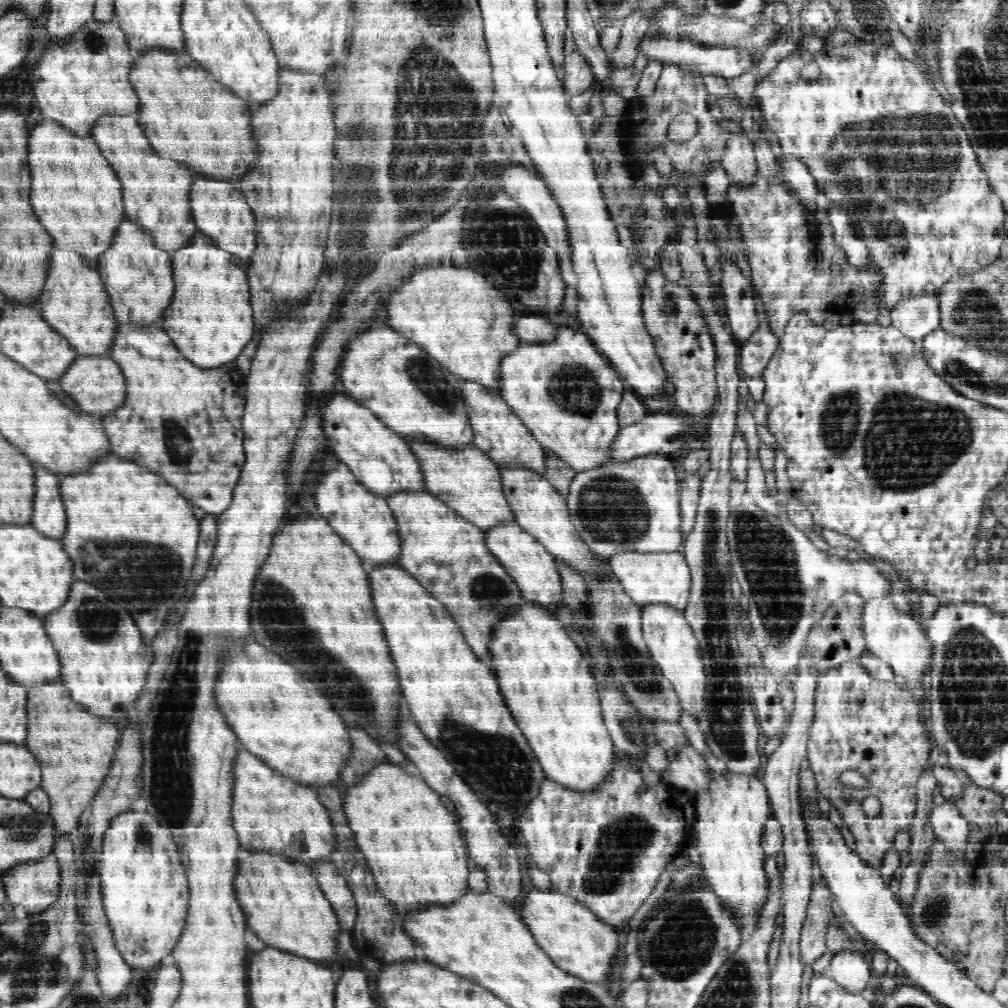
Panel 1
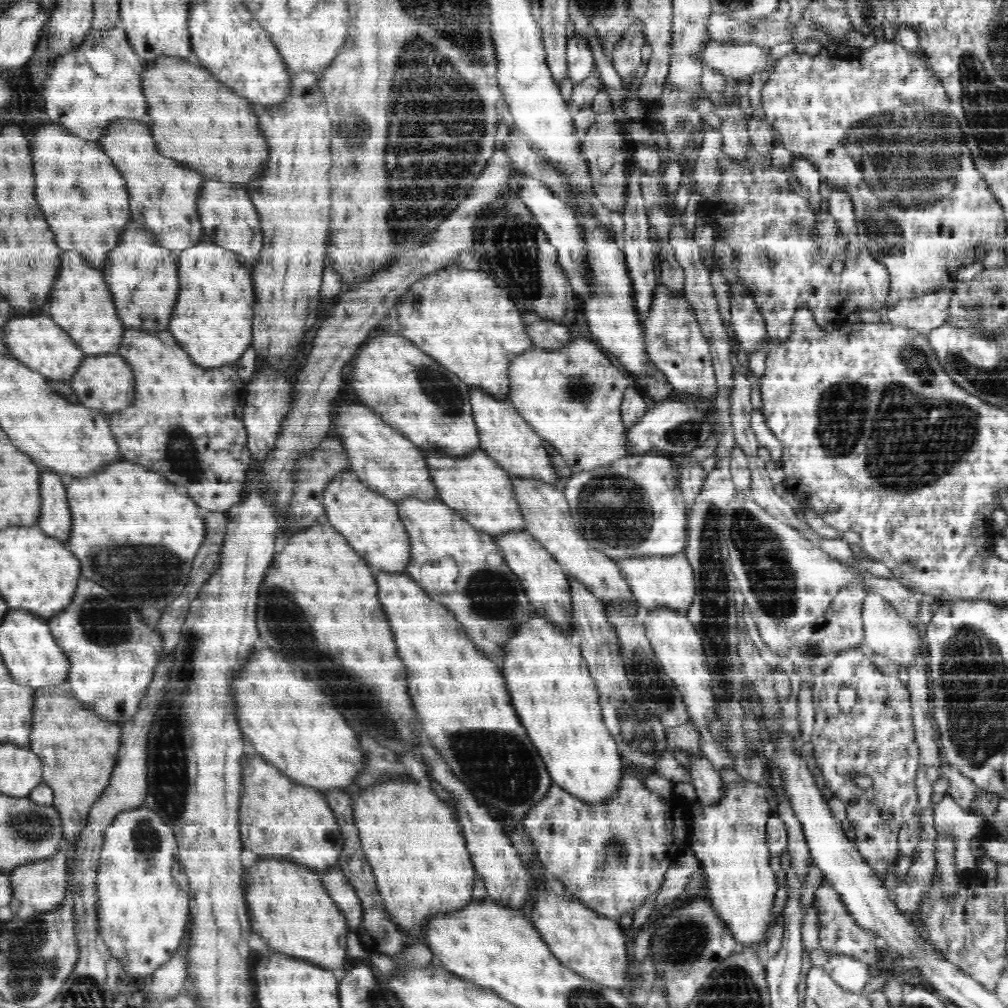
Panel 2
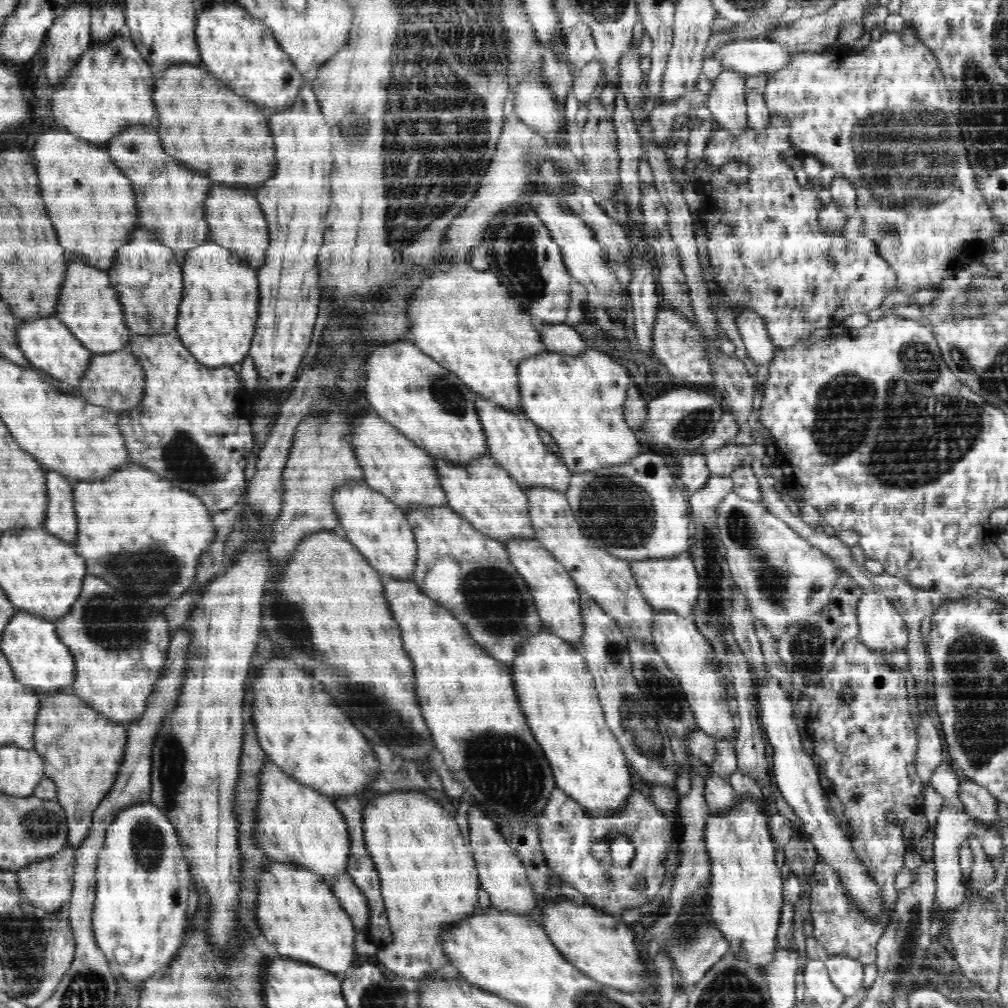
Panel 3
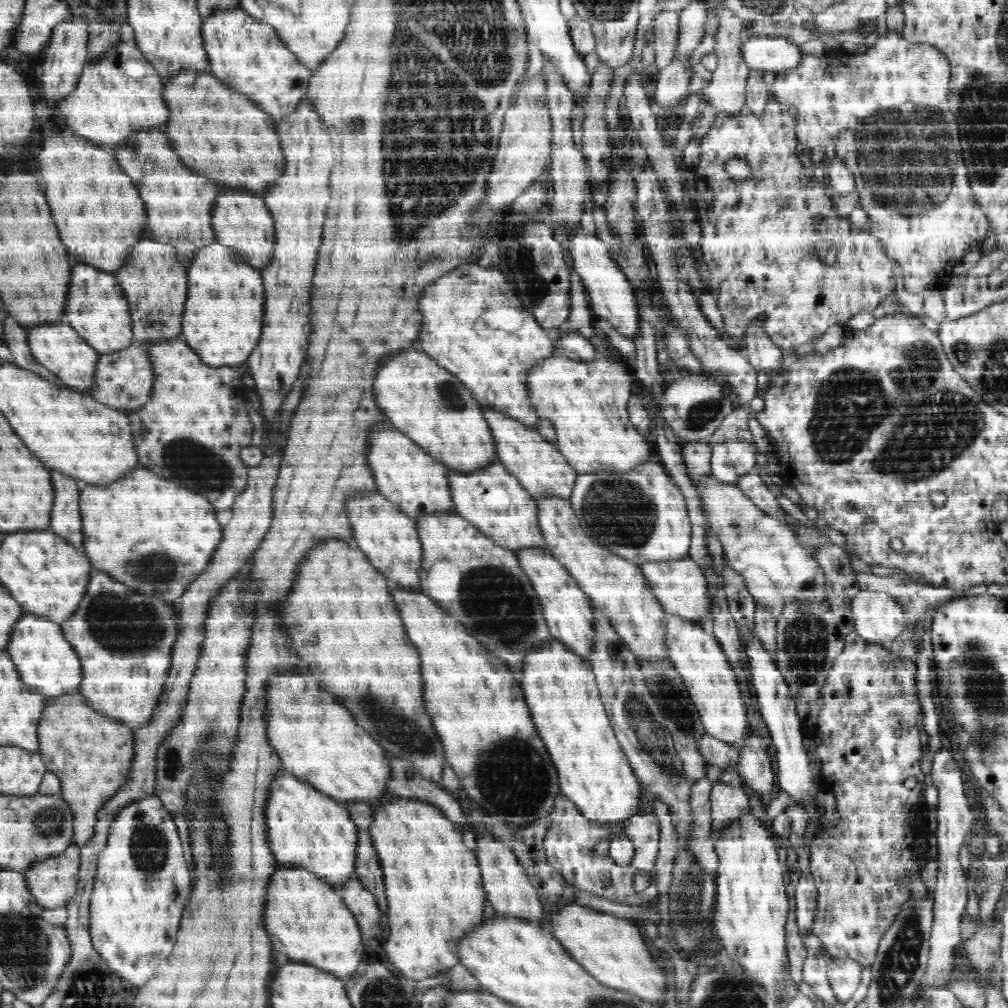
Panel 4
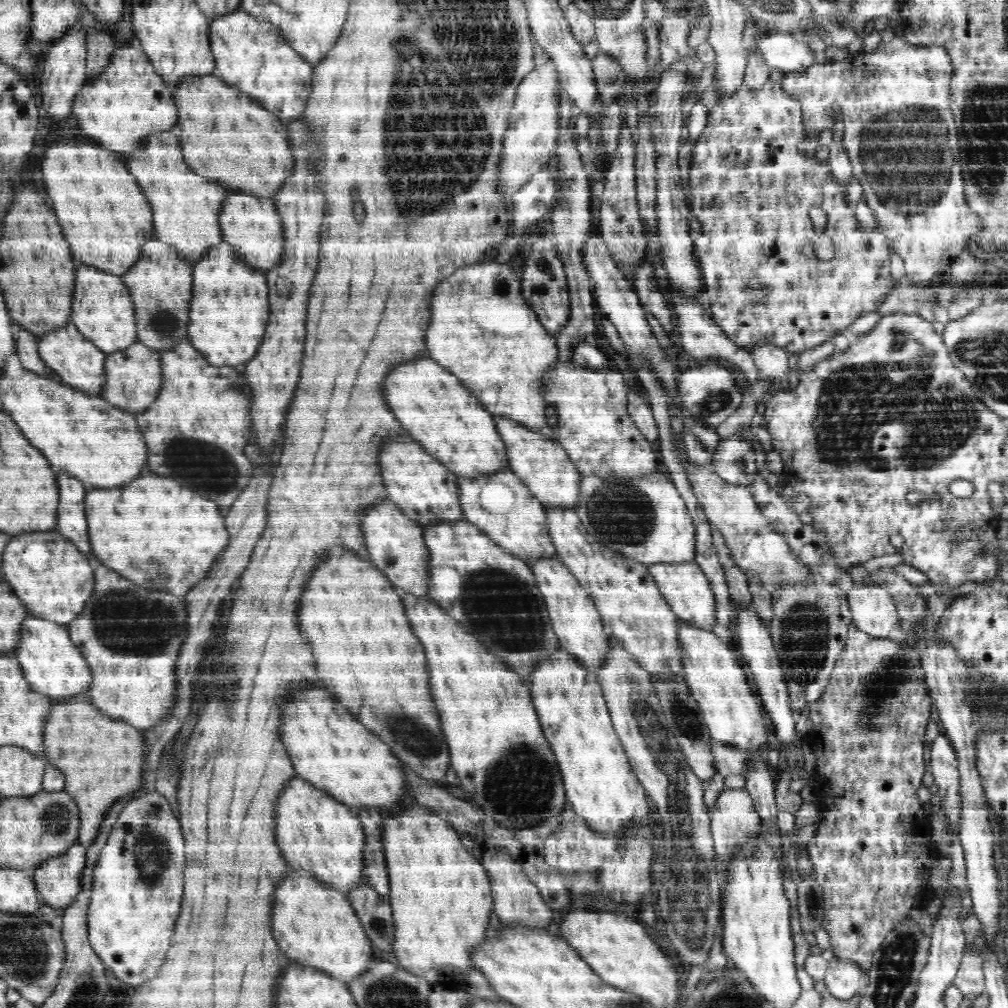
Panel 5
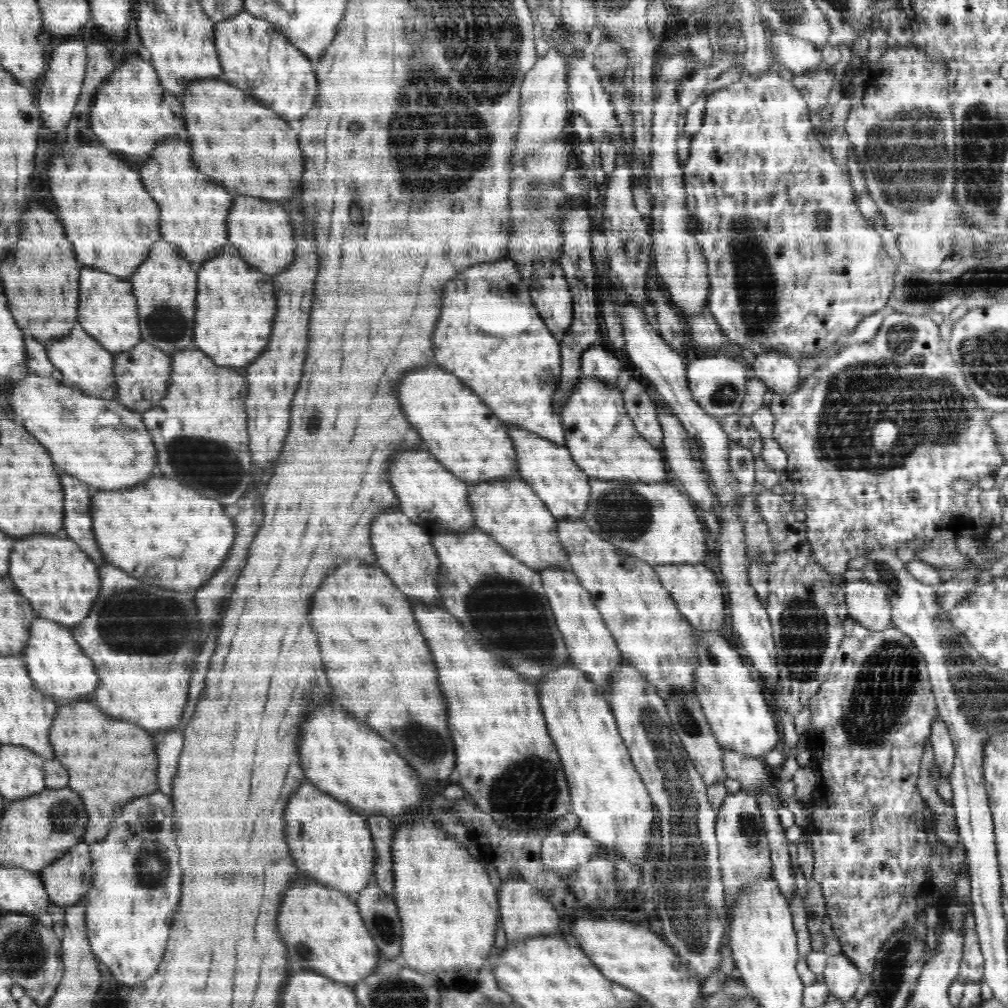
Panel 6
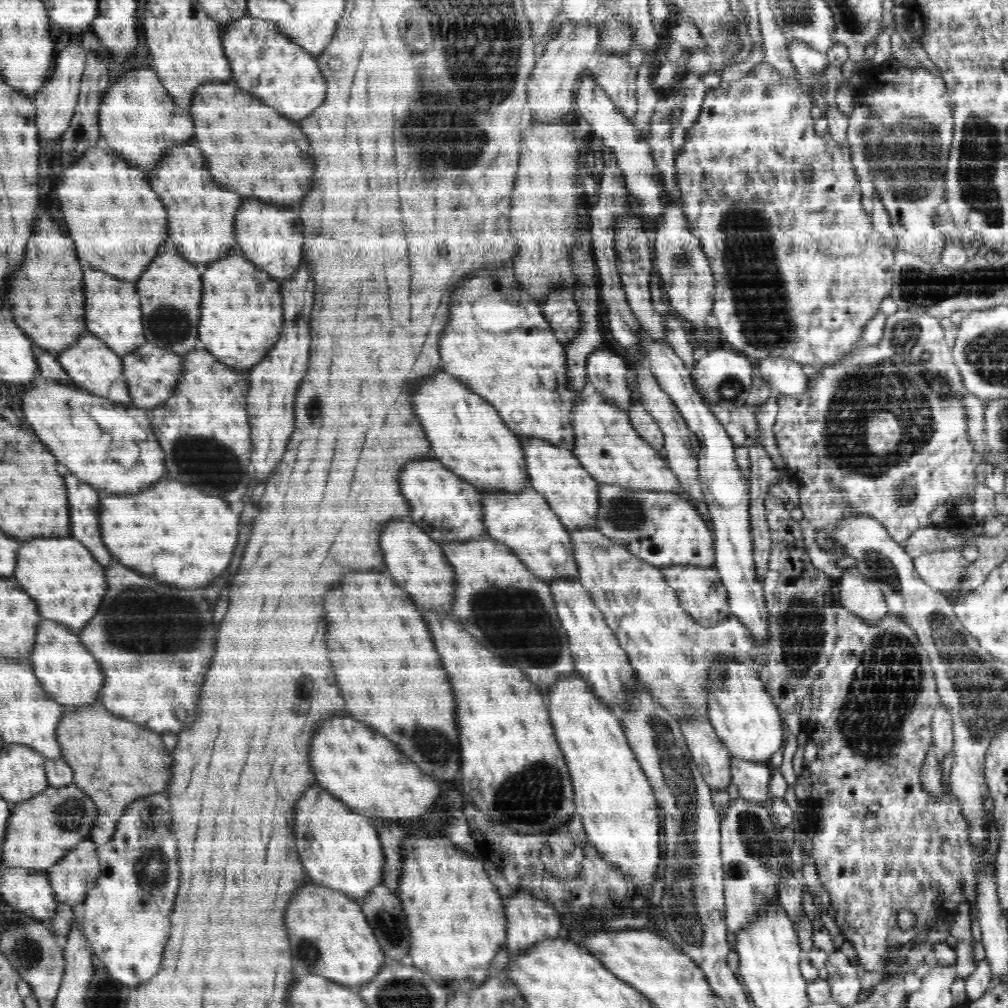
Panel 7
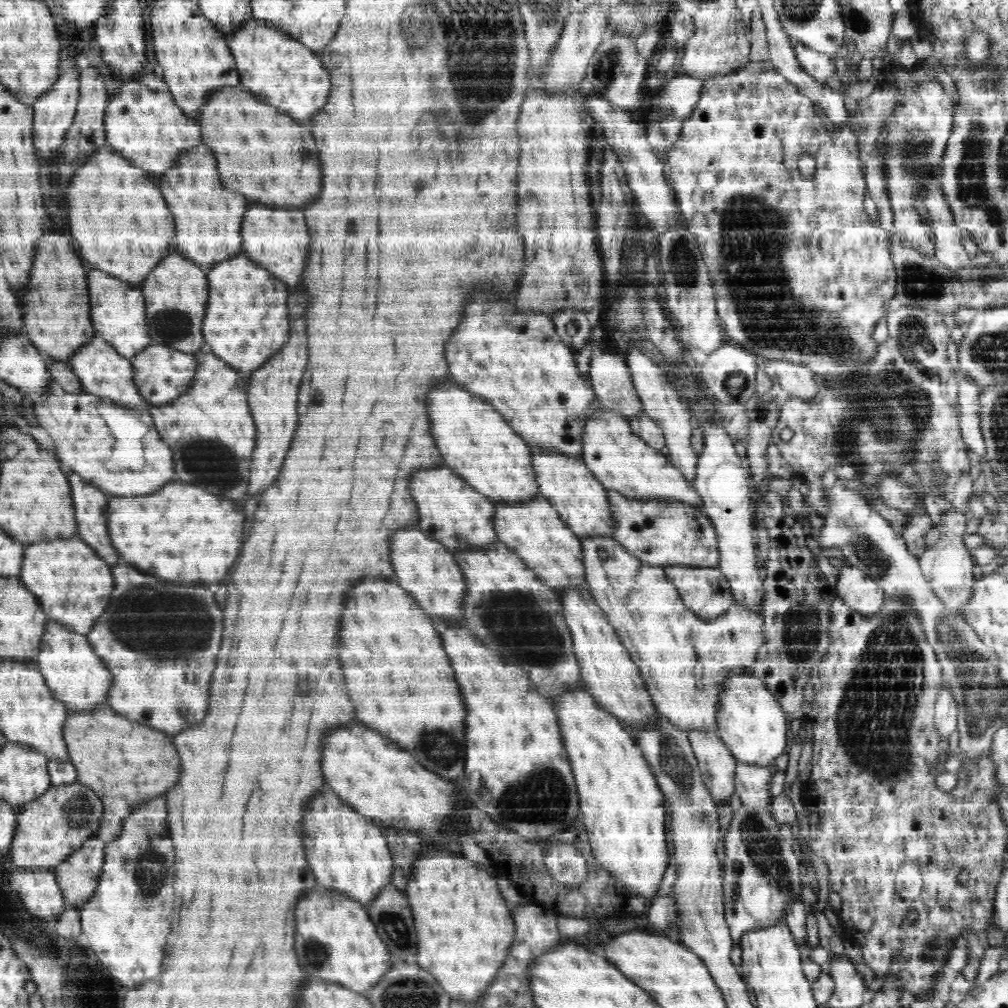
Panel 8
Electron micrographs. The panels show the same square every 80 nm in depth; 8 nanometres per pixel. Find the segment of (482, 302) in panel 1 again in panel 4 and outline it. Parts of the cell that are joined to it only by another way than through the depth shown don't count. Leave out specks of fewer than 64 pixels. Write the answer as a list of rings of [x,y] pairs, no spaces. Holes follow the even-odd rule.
[[[476,262],[464,263],[460,264],[460,268],[456,268],[456,272],[452,270],[447,274],[448,276],[436,280],[436,284],[424,288],[424,296],[420,298],[420,312],[424,312],[424,328],[420,328],[420,340],[416,342],[416,350],[420,348],[428,356],[432,356],[442,368],[456,375],[481,406],[490,407],[536,428],[539,413],[531,403],[527,372],[555,354],[552,332],[543,329],[534,315],[524,314],[526,310],[522,308],[516,290],[506,282],[504,274],[496,270],[495,265],[485,268]]]

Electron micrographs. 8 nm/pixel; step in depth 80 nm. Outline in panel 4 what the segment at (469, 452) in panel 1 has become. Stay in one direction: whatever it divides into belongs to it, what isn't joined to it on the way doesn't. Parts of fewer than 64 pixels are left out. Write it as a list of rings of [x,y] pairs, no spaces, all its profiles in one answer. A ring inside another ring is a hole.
[[[499,460],[472,472],[448,470],[447,480],[450,480],[454,512],[477,526],[480,532],[489,536],[497,545],[513,551],[530,547],[546,550],[535,498]]]

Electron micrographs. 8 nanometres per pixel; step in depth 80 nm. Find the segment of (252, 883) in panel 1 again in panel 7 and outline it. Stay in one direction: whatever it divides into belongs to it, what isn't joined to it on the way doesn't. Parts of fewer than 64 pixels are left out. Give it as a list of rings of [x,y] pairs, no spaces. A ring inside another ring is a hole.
[[[308,884],[296,891],[292,908],[288,908],[288,928],[292,928],[292,956],[296,956],[296,976],[318,974],[324,978],[332,978],[340,985],[348,984],[357,990],[382,970],[385,955],[383,947],[364,917],[360,901],[351,899],[342,891],[316,884]]]

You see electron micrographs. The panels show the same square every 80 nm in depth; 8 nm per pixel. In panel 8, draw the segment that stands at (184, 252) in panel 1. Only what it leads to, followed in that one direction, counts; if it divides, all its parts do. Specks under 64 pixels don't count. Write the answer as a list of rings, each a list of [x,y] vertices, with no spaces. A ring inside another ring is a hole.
[[[244,254],[236,255],[227,261],[219,262],[208,268],[208,316],[204,318],[204,346],[214,352],[220,360],[228,362],[232,368],[238,368],[243,375],[250,374],[256,368],[276,354],[282,344],[288,340],[290,322],[288,322],[288,286],[278,280],[268,269]]]

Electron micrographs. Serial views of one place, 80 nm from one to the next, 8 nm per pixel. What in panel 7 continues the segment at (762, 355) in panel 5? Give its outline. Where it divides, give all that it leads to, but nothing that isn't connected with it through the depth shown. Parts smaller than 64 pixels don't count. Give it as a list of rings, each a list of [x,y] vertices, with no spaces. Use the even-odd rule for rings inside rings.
[[[776,357],[754,362],[756,371],[773,390],[787,397],[794,397],[806,390],[809,376],[804,375],[803,365],[795,360]]]

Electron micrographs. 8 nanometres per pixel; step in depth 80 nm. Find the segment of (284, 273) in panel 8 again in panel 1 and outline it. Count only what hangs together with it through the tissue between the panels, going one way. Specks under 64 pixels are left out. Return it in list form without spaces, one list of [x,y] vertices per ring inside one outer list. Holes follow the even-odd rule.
[[[199,176],[193,184],[189,198],[191,215],[194,216],[199,232],[204,233],[218,248],[231,252],[238,262],[246,267],[257,249],[255,213],[252,212],[244,194],[232,185],[233,182]]]

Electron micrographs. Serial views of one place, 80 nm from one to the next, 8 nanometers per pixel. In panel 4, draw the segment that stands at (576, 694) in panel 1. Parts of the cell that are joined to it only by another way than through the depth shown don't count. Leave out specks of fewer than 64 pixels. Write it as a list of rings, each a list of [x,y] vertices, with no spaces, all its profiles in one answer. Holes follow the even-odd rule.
[[[554,639],[550,644],[544,644],[544,646],[536,648],[535,651],[531,651],[531,654],[527,656],[527,664],[522,667],[522,671],[518,676],[520,686],[524,688],[524,700],[527,701],[528,709],[530,709],[530,713],[532,713],[532,723],[535,724],[536,732],[539,733],[540,738],[546,745],[548,754],[551,756],[552,764],[556,769],[561,793],[566,795],[566,797],[578,807],[580,814],[584,815],[584,817],[592,822],[626,822],[631,816],[639,813],[639,808],[642,804],[642,800],[640,800],[641,784],[639,784],[637,777],[634,775],[633,768],[630,766],[627,756],[623,753],[620,743],[615,737],[615,732],[611,727],[611,721],[606,713],[604,702],[600,698],[594,672],[592,668],[590,668],[587,660],[578,654],[571,652],[568,648],[565,648],[564,644],[561,644],[558,640]]]

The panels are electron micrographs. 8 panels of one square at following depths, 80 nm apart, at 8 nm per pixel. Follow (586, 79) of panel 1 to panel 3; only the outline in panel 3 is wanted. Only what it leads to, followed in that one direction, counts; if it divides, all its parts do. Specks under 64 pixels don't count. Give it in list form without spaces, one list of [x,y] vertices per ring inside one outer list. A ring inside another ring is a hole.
[[[581,20],[576,26],[566,31],[566,43],[568,59],[570,59],[572,67],[576,67],[578,71],[584,66],[588,66],[588,62],[592,62],[592,60],[600,62],[595,38],[589,26]]]

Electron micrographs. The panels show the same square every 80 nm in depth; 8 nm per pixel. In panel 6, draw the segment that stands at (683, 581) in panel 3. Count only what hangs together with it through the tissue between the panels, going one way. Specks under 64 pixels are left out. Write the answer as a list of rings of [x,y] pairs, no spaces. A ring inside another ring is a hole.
[[[669,564],[656,565],[655,571],[660,582],[671,593],[680,614],[698,631],[718,631],[728,624],[728,610],[724,605],[724,594],[720,589],[720,575],[706,565],[700,564]]]

